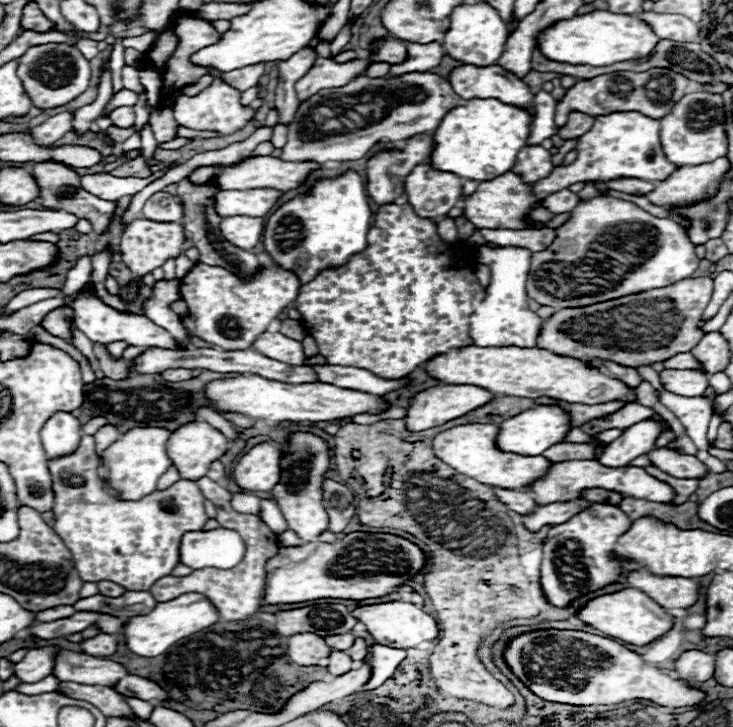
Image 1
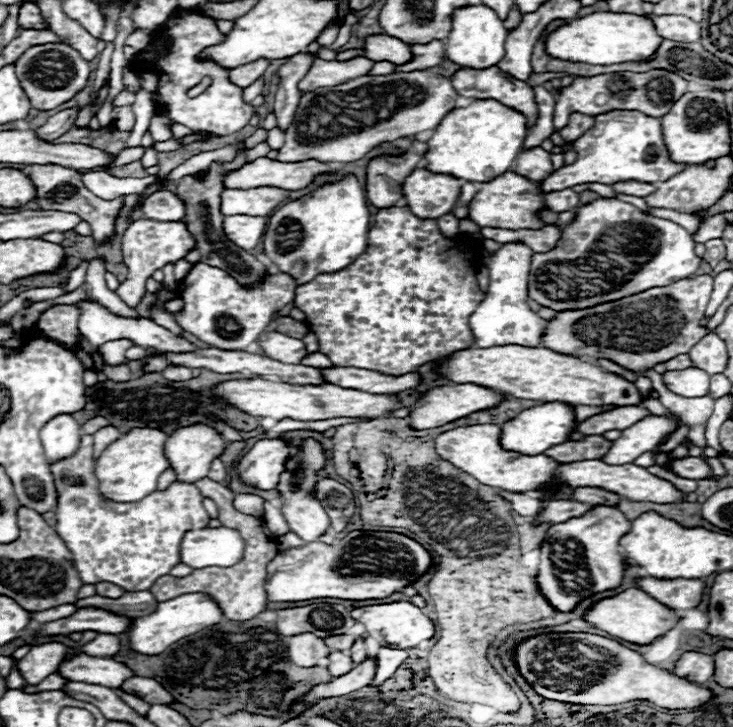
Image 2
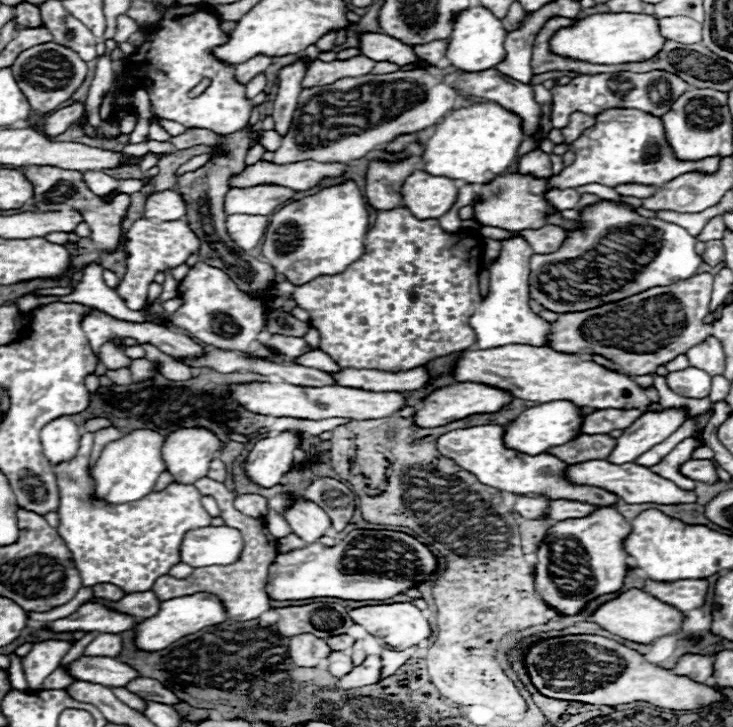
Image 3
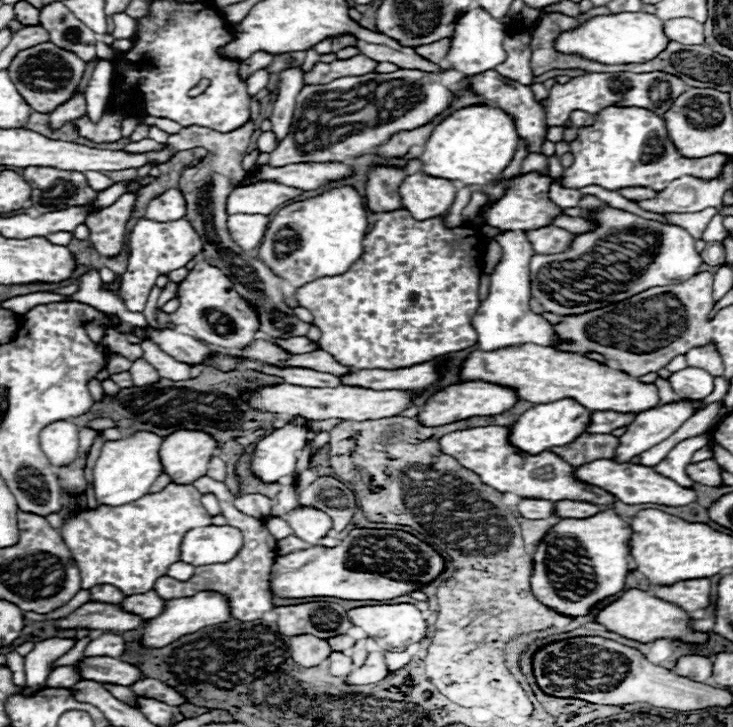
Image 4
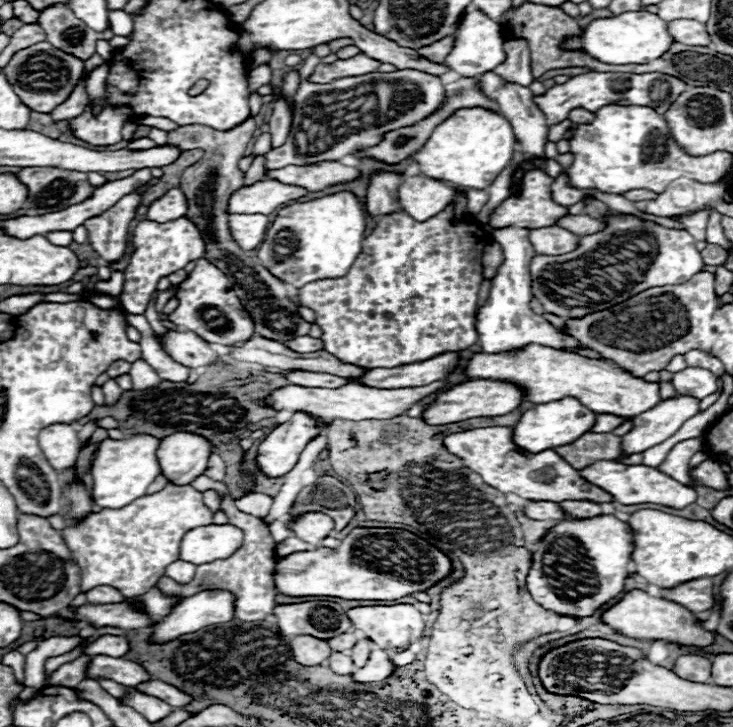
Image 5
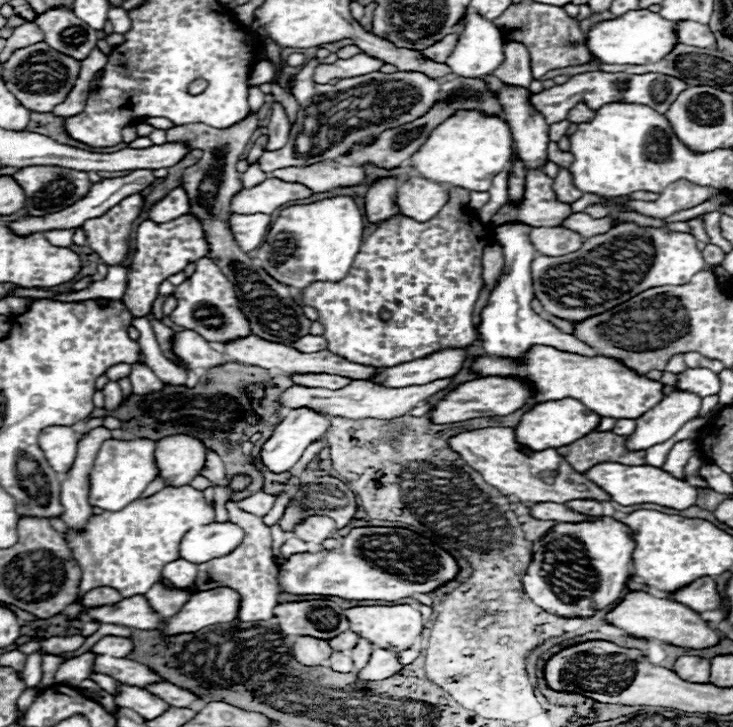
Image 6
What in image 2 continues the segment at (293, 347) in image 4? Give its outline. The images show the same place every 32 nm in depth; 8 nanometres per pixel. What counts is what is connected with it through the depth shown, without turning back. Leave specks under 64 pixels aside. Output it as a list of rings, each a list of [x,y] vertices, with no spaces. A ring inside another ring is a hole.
[[[266,332],[258,344],[268,358],[284,364],[300,364],[300,358],[306,354],[306,346],[300,338],[288,338],[276,332]]]

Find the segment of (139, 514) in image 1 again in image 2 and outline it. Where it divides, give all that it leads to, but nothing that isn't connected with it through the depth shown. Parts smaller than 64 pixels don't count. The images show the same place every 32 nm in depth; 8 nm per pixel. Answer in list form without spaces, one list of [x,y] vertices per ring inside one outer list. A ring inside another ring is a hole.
[[[86,434],[80,440],[80,450],[58,464],[54,468],[52,464],[52,474],[58,490],[58,506],[56,506],[56,532],[64,540],[64,544],[70,548],[74,556],[74,566],[80,572],[80,578],[84,584],[98,584],[98,582],[112,582],[126,592],[142,592],[150,590],[152,584],[160,578],[166,576],[178,562],[180,562],[180,542],[182,536],[188,530],[198,530],[208,526],[210,516],[206,514],[202,506],[202,494],[194,484],[186,482],[174,482],[168,486],[168,490],[162,492],[152,492],[144,502],[108,502],[104,496],[98,492],[98,480],[94,476],[94,460],[92,460],[92,440],[86,440]]]

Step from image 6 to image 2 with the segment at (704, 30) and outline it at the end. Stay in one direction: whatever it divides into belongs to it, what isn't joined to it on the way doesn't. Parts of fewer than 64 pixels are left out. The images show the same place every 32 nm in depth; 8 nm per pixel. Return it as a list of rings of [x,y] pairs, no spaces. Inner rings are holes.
[[[650,14],[650,18],[656,24],[656,32],[666,40],[686,42],[686,44],[700,40],[700,24],[686,16],[654,16],[654,14]]]

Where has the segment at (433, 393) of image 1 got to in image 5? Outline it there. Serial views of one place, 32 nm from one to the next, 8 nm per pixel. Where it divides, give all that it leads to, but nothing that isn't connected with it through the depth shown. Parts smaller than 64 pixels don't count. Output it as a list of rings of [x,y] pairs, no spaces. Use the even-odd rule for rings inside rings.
[[[470,380],[458,386],[448,388],[446,392],[442,392],[436,402],[432,402],[428,406],[428,410],[424,412],[424,418],[428,424],[452,424],[452,422],[460,422],[460,420],[468,420],[468,418],[480,418],[480,416],[504,416],[510,414],[512,410],[516,410],[520,404],[524,402],[524,392],[520,386],[516,386],[514,382],[504,382],[504,380]]]

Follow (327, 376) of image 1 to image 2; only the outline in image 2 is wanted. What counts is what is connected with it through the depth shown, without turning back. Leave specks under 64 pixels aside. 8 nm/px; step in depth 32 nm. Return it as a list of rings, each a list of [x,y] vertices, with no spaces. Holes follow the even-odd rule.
[[[332,368],[332,370],[320,370],[324,378],[336,386],[348,386],[356,390],[368,390],[374,394],[390,394],[390,392],[402,392],[420,386],[422,378],[420,374],[408,372],[400,376],[386,376],[376,370],[364,370],[364,368]]]

